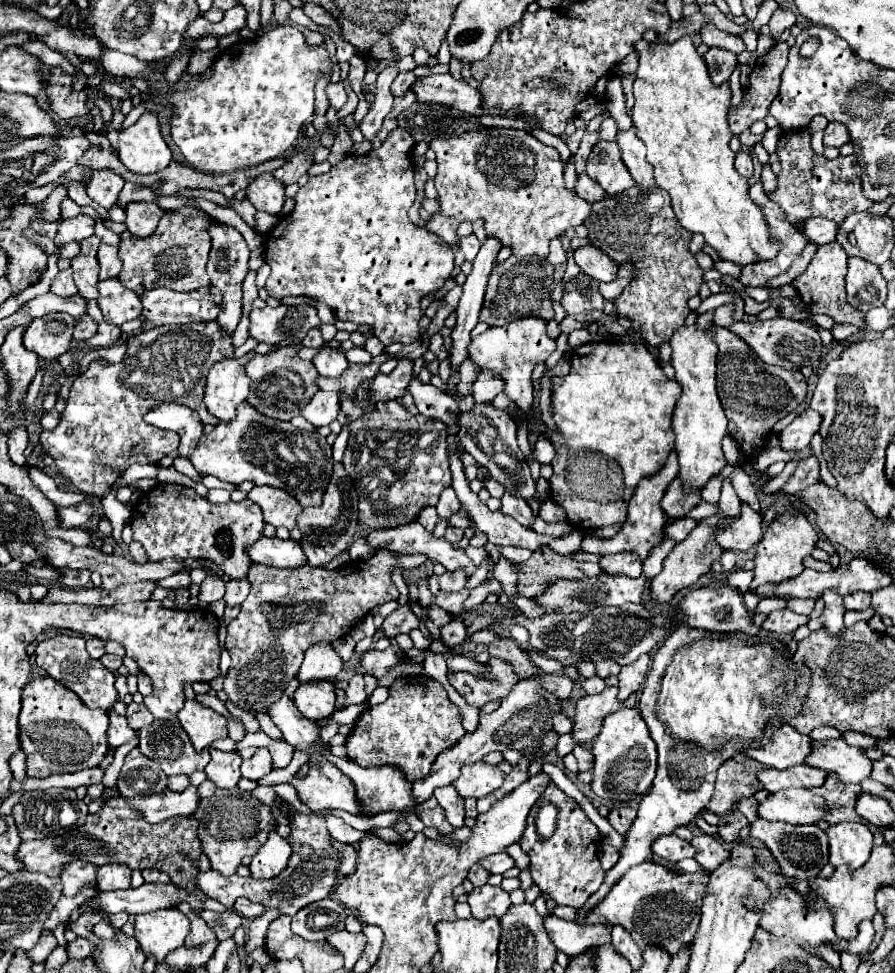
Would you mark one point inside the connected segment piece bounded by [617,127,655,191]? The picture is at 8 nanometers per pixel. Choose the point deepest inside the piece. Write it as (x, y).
(632, 150)

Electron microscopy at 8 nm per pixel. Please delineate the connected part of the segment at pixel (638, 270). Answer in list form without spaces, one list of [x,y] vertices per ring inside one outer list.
[[[659,187],[647,191],[645,195],[635,195],[635,197],[605,195],[601,201],[591,205],[593,211],[587,217],[587,221],[583,223],[589,231],[587,237],[595,247],[599,247],[605,255],[609,255],[617,265],[623,265],[623,263],[633,265],[635,279],[621,291],[621,295],[613,303],[617,307],[619,317],[631,319],[637,333],[641,333],[643,339],[651,347],[659,347],[661,343],[667,343],[669,337],[673,335],[675,327],[681,327],[685,323],[685,317],[689,315],[687,301],[693,295],[697,295],[703,285],[703,271],[697,265],[695,257],[689,253],[691,233],[687,233],[683,227],[679,227],[679,223],[675,223],[675,215],[673,215],[669,201],[671,199],[669,199],[667,191],[663,191]]]

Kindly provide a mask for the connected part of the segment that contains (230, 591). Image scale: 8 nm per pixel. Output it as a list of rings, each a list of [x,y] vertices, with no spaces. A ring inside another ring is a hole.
[[[243,577],[243,579],[237,579],[237,581],[229,581],[227,583],[227,593],[225,593],[225,601],[227,605],[241,605],[245,601],[245,597],[249,595],[249,579]]]

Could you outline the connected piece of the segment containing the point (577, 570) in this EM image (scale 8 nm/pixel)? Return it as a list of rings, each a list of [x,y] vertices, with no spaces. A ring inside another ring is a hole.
[[[543,547],[535,551],[529,561],[519,563],[519,593],[535,599],[545,593],[547,585],[553,585],[559,579],[581,579],[599,573],[599,563],[575,561],[573,557],[565,557]]]

